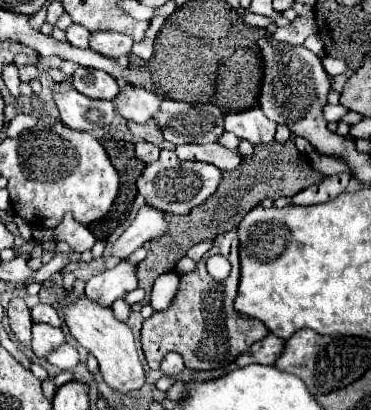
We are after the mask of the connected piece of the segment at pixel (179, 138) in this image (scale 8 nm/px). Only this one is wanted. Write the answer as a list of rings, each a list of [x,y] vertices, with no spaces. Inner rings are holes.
[[[164,98],[154,120],[172,144],[210,144],[224,134],[224,114],[214,104],[188,104]]]

